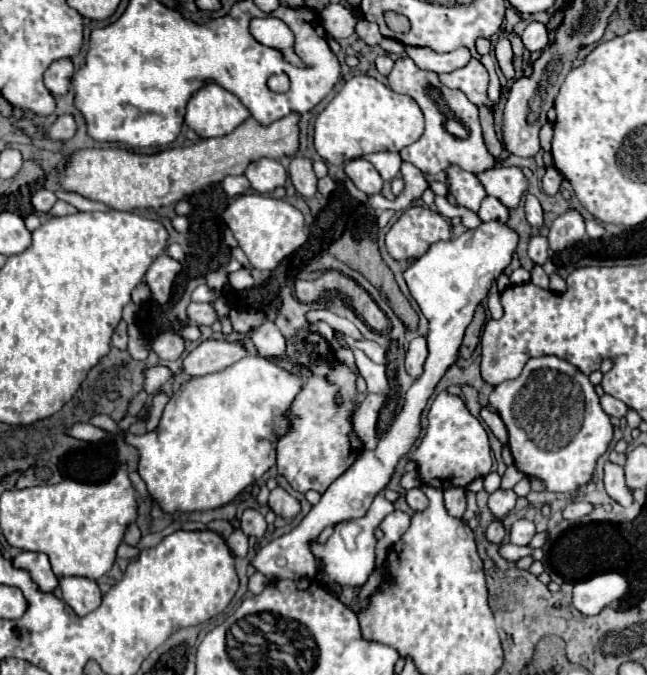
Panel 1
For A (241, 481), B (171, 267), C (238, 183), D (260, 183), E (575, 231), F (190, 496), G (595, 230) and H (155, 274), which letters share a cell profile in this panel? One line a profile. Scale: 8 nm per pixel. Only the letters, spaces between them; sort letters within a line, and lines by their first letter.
A F
B H
C
D
E
G

